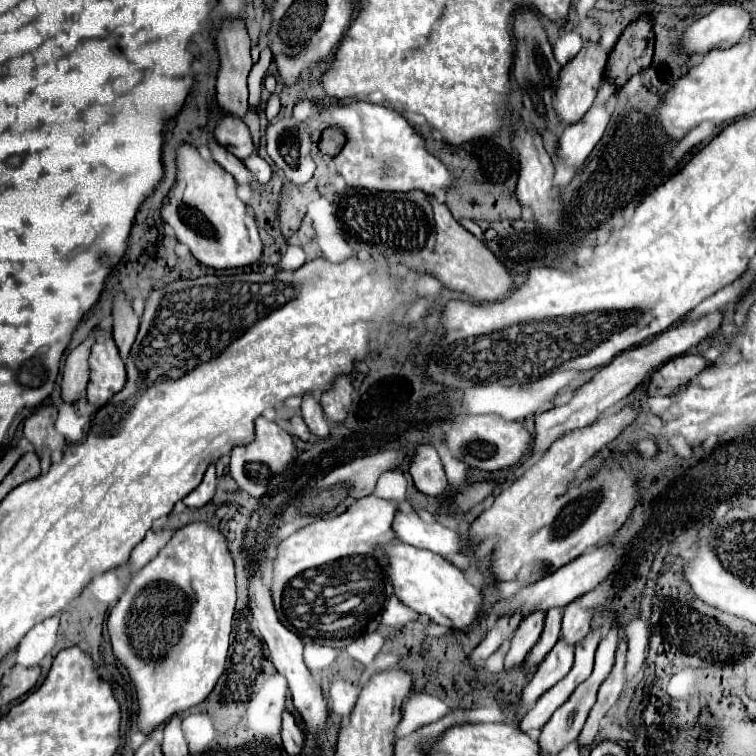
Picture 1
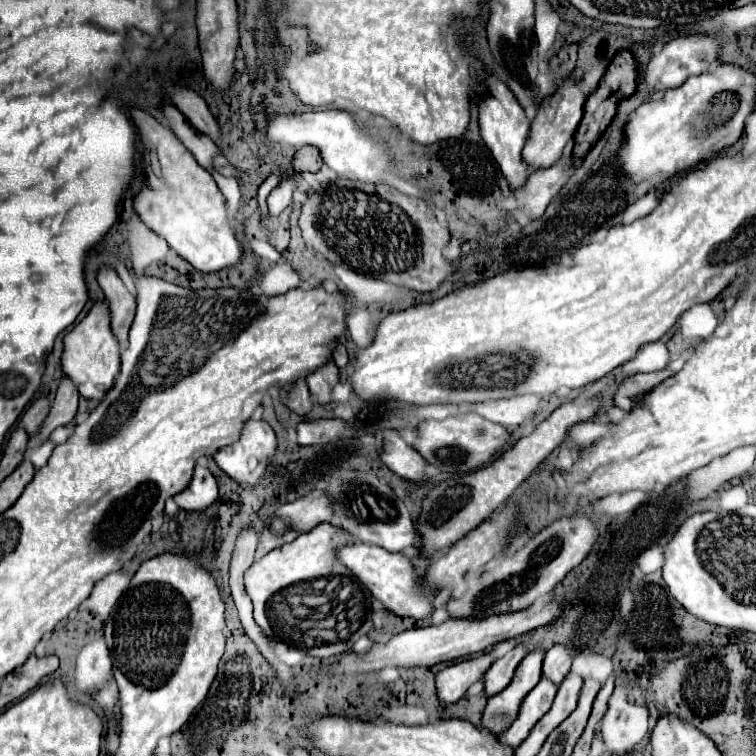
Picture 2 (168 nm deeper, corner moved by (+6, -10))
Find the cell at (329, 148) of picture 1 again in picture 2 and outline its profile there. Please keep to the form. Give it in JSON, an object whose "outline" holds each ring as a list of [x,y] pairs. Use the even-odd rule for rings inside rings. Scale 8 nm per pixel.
{"outline":[[[314,146],[300,148],[294,154],[294,160],[292,160],[294,172],[318,172],[320,166],[322,166],[322,158],[320,158],[320,152]]]}

